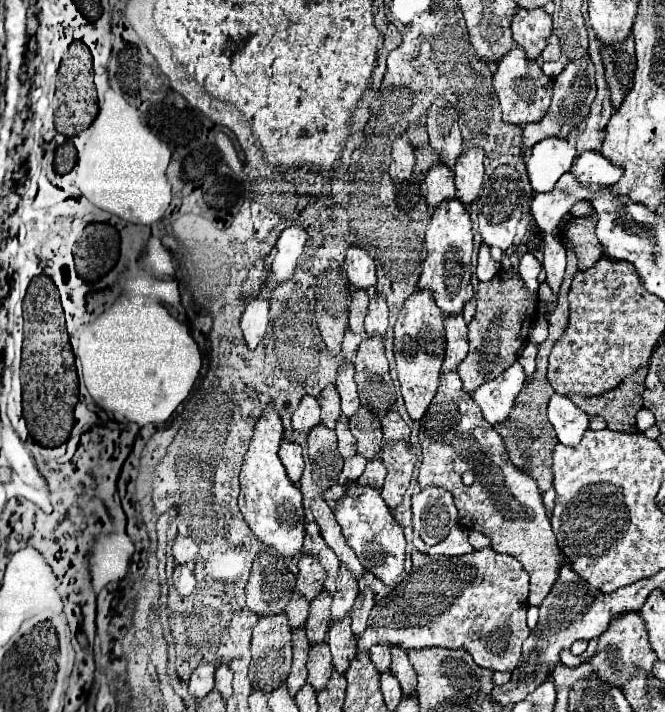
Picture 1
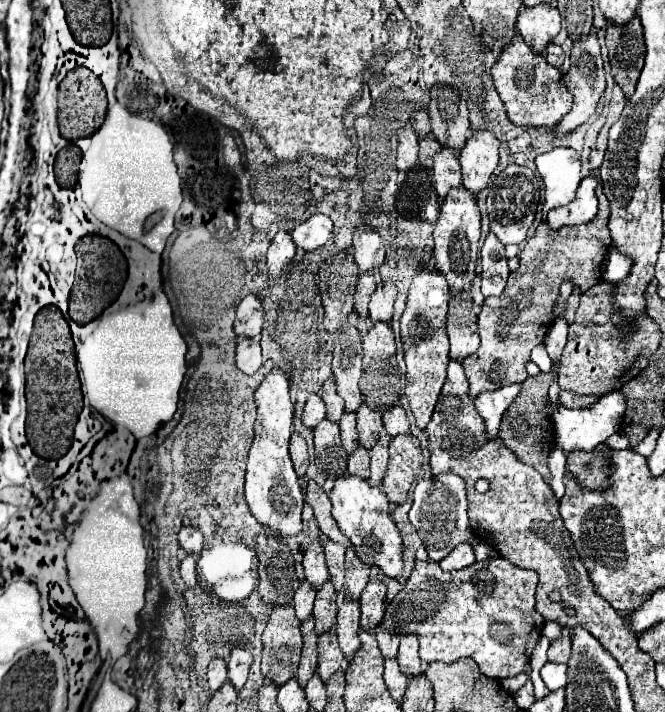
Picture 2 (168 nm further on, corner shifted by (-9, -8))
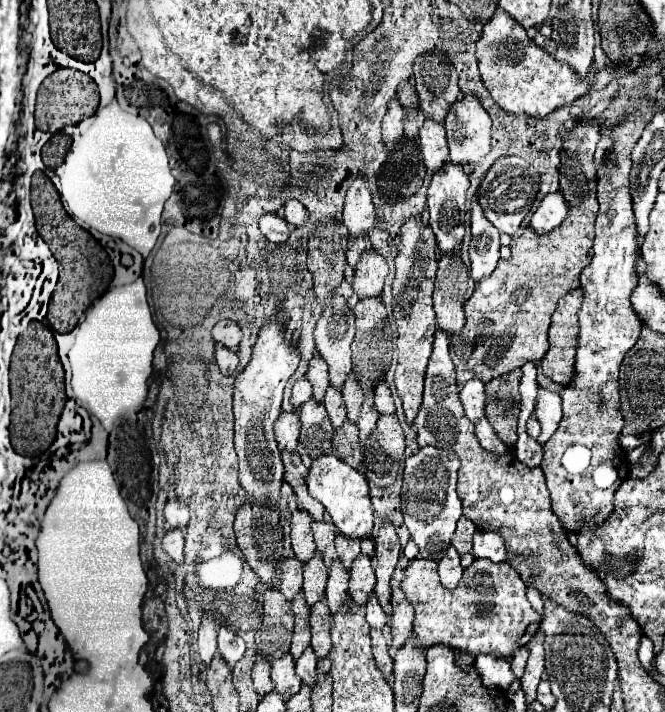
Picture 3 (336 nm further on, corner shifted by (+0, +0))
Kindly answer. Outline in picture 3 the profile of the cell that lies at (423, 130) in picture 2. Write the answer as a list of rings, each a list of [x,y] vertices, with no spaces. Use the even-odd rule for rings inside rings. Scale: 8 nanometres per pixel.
[[[405,80],[399,88],[397,88],[397,98],[399,102],[409,110],[409,108],[417,108],[419,102],[417,102],[417,92],[413,88],[413,84],[409,80]]]

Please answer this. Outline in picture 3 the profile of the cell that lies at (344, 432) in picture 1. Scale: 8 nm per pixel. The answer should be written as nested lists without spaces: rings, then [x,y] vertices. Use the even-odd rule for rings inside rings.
[[[329,386],[327,392],[325,392],[325,398],[323,398],[323,404],[329,412],[329,418],[331,418],[331,424],[333,428],[339,428],[339,424],[345,422],[345,402],[343,402],[343,396],[341,392],[335,388],[335,386]]]

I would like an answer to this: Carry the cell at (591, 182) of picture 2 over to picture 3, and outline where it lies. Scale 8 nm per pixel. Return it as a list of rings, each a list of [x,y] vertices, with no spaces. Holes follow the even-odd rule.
[[[553,192],[553,194],[549,194],[549,196],[543,198],[541,206],[533,214],[531,228],[537,234],[547,234],[547,232],[551,232],[553,228],[557,228],[565,220],[567,210],[569,210],[569,204],[565,202],[563,194],[561,192]]]

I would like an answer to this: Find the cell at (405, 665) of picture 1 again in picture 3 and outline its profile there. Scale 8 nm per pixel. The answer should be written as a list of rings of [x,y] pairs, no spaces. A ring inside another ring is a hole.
[[[393,588],[393,628],[391,628],[391,646],[399,648],[407,636],[411,636],[413,628],[413,608],[405,598],[401,588]]]

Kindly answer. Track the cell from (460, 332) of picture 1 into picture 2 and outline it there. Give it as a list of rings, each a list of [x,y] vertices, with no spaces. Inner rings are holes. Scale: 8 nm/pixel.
[[[462,292],[458,296],[450,296],[448,310],[448,338],[450,338],[450,358],[462,362],[466,356],[472,356],[480,346],[476,314],[472,310],[470,292]]]

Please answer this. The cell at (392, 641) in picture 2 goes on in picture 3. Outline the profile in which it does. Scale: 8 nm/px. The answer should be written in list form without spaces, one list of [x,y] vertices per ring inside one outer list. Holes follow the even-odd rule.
[[[375,594],[369,596],[365,608],[367,608],[367,622],[371,624],[371,628],[379,628],[379,630],[383,630],[383,628],[385,628],[385,612],[381,610],[381,606],[379,606]]]

